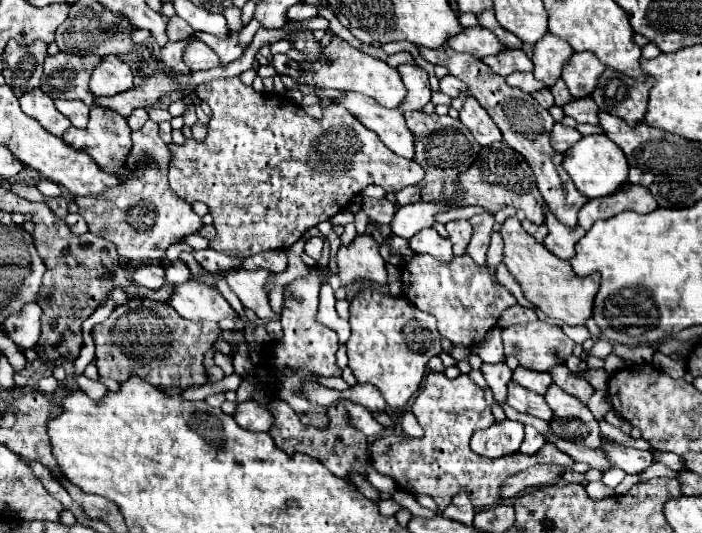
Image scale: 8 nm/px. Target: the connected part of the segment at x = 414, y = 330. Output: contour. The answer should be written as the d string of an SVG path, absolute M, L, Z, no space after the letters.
M363 289L359 291L357 297L351 299L349 323L351 323L351 337L347 341L347 357L349 357L349 367L355 373L357 381L379 387L389 407L403 409L411 399L411 395L419 389L429 359L441 353L441 335L437 331L437 323L433 315L413 307L409 301L403 299L403 295L391 297L375 289L373 291Z

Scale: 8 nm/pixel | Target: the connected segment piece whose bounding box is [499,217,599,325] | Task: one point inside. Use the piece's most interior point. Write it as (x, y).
(548, 282)

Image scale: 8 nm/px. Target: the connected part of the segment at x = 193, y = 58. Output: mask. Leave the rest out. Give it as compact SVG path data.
M195 41L187 45L183 59L191 71L201 71L201 69L213 69L221 65L221 59L217 59L217 53L205 45L203 41Z

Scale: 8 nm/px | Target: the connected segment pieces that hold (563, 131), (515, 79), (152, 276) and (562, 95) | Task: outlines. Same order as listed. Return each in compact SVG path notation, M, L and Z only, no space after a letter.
M555 123L553 131L551 131L551 143L553 143L553 149L559 151L559 153L565 153L567 149L571 149L583 135L577 131L577 129L571 129L571 127L565 127L561 123Z
M529 71L529 73L513 73L513 75L507 77L507 83L509 83L511 87L519 87L519 89L525 91L525 93L533 93L533 91L539 91L539 89L545 87L545 83L537 81L531 71Z
M137 265L133 269L133 281L145 285L147 289L161 289L165 285L165 271L161 265Z
M557 79L557 83L551 87L551 93L555 97L555 105L563 107L565 103L571 101L571 95L569 95L569 89L565 87L565 81L563 79Z

